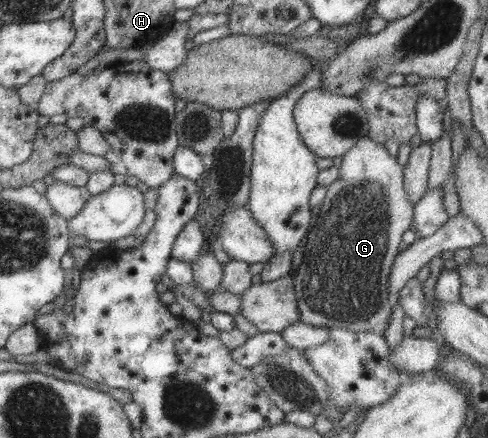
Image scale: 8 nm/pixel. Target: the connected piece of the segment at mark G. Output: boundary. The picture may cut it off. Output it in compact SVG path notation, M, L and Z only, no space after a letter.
M364 136L360 138L356 144L348 148L348 150L341 156L341 163L338 169L338 176L327 187L324 200L320 203L320 209L315 222L310 222L304 236L300 242L304 244L304 256L302 256L302 264L298 266L296 274L294 274L293 289L295 292L296 308L298 309L299 321L304 324L322 327L342 327L349 331L370 331L383 334L386 328L385 324L389 319L391 306L396 303L388 296L388 272L390 272L390 265L395 259L395 256L400 252L402 245L402 233L405 230L412 228L413 224L413 204L408 200L403 189L403 167L398 164L395 156L390 156L383 144L376 144L370 138Z

